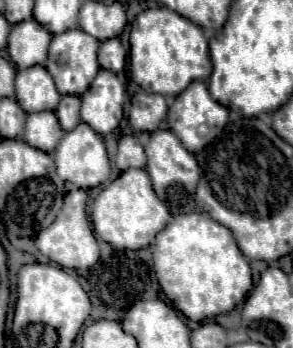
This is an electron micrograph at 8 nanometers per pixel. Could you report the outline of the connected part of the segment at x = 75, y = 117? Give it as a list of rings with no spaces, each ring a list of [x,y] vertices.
[[[63,95],[59,107],[55,109],[55,115],[59,117],[59,123],[65,131],[71,131],[77,127],[79,119],[79,97],[77,95]]]

